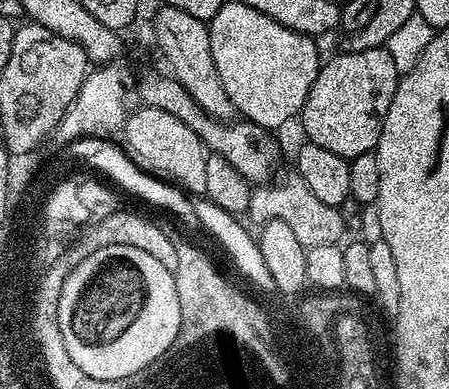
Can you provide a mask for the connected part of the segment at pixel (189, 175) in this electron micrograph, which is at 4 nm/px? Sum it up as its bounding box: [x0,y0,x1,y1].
[123,106,211,197]

